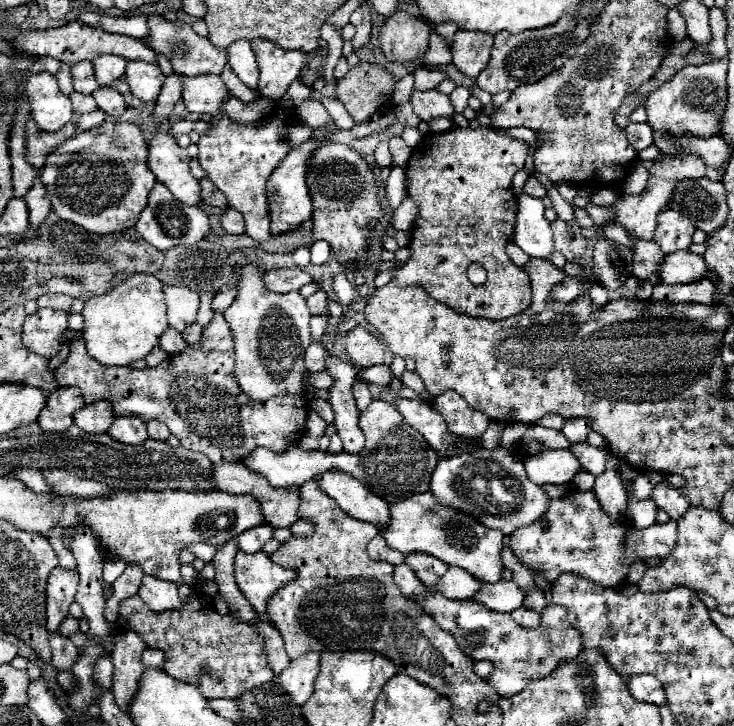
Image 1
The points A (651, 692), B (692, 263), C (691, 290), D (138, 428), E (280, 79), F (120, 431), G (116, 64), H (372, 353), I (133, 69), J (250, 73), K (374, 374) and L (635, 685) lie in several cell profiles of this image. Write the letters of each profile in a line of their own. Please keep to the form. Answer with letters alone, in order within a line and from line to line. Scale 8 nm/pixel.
A L
B
C
D F
E
G
H
I
J
K

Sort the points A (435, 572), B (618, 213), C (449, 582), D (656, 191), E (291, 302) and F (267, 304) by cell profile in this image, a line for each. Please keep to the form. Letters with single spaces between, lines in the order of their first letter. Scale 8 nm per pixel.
A
B D
C
E F

